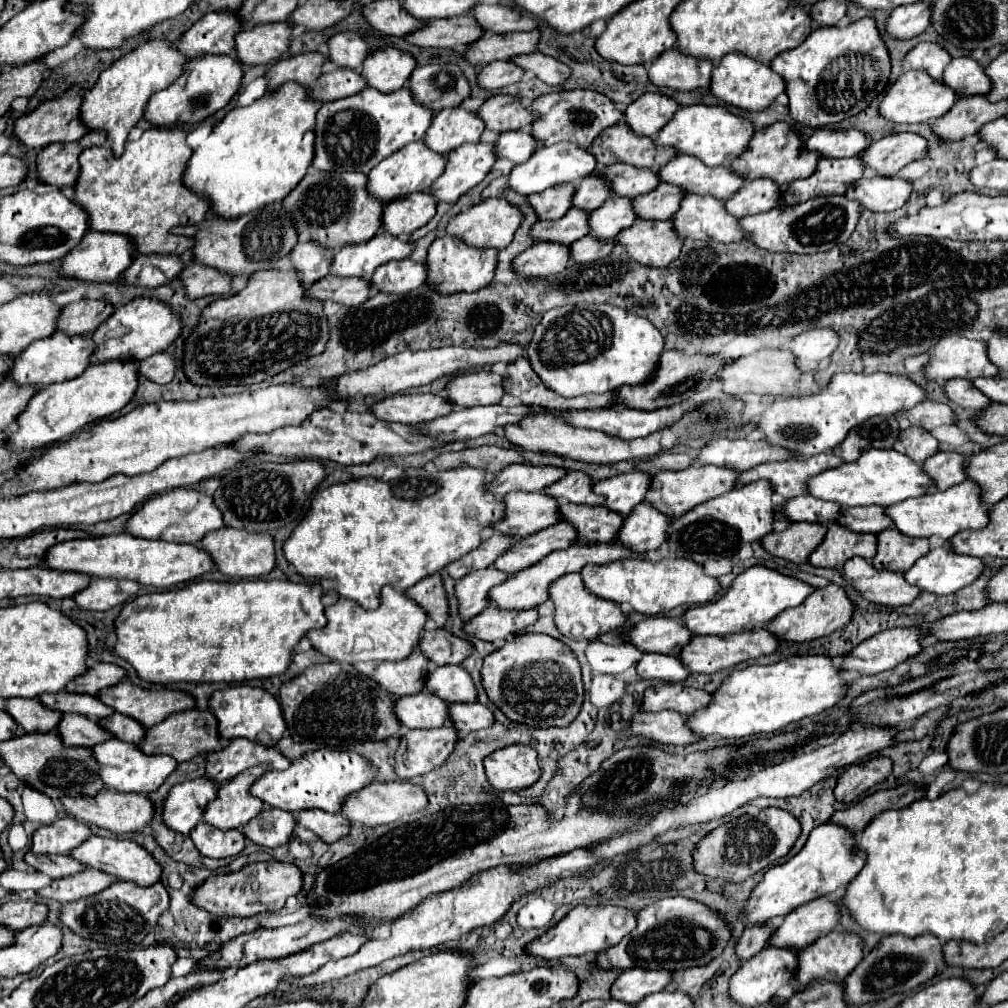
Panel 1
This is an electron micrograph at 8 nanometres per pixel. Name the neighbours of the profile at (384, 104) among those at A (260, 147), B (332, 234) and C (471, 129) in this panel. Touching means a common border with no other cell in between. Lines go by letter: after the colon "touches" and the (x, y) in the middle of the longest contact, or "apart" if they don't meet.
A: touches (314, 134)
B: touches (338, 171)
C: touches (429, 126)

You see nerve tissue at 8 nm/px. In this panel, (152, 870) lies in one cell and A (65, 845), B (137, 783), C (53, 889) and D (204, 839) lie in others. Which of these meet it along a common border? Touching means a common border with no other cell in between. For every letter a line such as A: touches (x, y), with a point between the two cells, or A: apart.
A: touches (79, 844)
B: apart
C: touches (102, 871)
D: apart

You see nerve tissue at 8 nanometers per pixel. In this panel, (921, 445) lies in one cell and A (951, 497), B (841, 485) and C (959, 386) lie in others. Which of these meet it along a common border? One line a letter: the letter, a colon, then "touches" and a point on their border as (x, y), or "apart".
A: apart
B: touches (906, 455)
C: apart

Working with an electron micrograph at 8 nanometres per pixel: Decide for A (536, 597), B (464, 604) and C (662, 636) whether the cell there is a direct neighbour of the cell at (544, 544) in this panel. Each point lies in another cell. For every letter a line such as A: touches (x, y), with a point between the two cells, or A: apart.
A: touches (541, 558)
B: touches (500, 570)
C: apart

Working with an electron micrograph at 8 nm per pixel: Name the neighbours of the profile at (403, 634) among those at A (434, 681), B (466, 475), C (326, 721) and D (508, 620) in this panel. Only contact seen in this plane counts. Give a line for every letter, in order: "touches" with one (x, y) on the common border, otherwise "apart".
A: apart
B: touches (379, 599)
C: touches (341, 662)
D: apart

